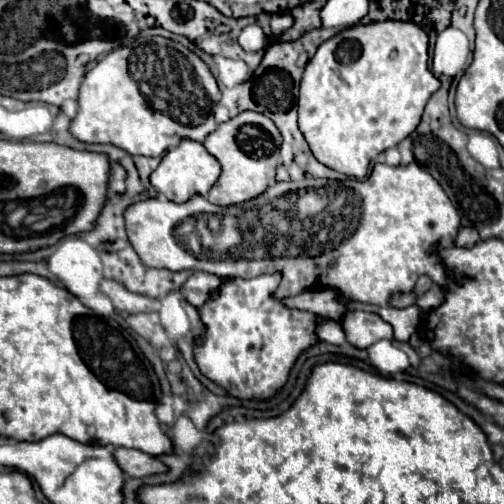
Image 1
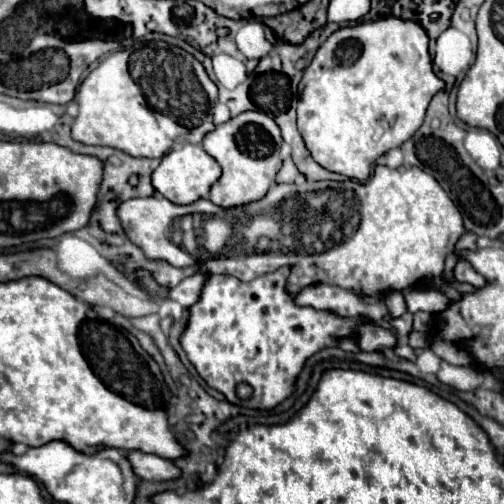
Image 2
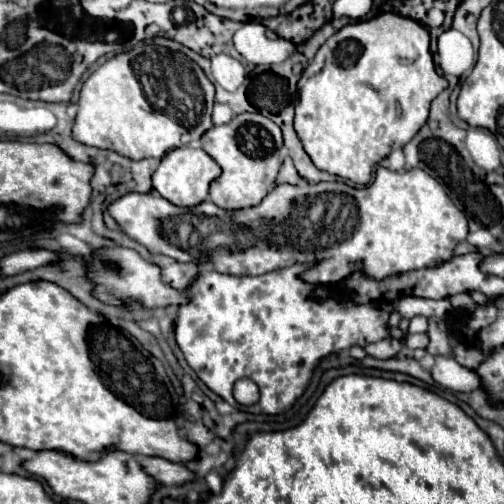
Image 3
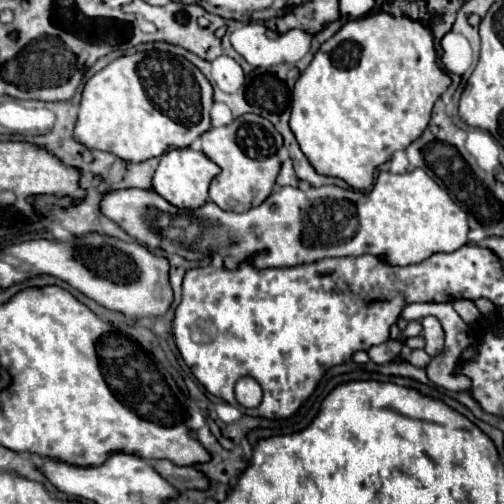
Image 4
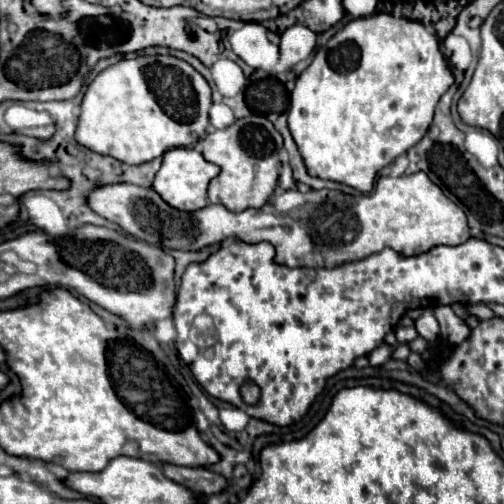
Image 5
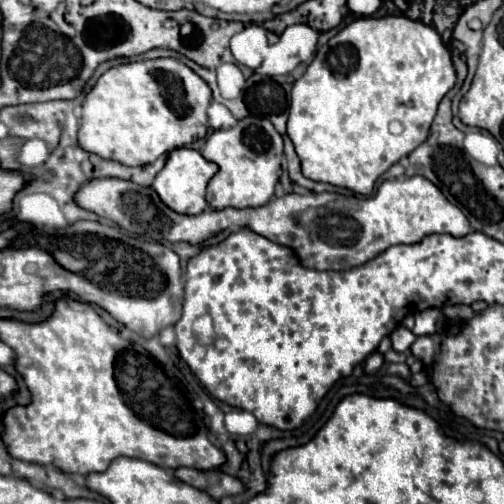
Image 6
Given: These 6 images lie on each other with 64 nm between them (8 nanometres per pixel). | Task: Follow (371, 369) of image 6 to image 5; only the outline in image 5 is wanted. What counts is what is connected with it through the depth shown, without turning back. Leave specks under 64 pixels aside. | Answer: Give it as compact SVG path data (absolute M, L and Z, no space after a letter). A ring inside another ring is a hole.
M382 344L382 346L380 346L380 348L376 348L376 350L372 350L372 352L368 354L370 366L372 366L372 368L382 366L382 364L390 358L390 352L392 352L392 346L386 346L386 344Z

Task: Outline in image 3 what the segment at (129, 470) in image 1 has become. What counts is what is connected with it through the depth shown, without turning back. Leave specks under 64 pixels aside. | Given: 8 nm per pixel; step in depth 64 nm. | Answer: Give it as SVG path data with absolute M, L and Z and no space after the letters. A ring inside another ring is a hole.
M140 458L140 464L144 470L164 486L182 486L186 482L194 480L194 472L188 470L184 464L174 464L164 458Z

